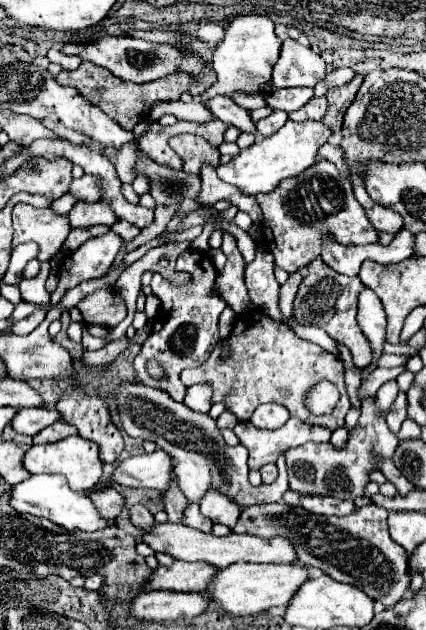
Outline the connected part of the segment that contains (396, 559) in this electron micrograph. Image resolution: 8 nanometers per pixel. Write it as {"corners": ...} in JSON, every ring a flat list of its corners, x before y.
{"corners":[[284,502,256,504,242,510,236,534,252,534,262,540,282,536,292,542,296,550,296,560,304,566,316,566,338,582,354,584,362,588,372,600,380,600,386,608,392,608,406,592,410,584,408,574,408,554,406,550,390,538,388,532,388,510,374,504,356,508,348,516,322,516,312,514,302,506,288,506]]}

